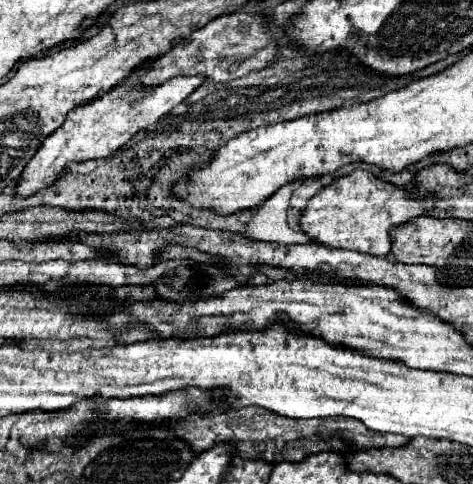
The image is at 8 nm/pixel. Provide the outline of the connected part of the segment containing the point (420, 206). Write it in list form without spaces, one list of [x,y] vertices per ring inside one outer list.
[[[354,170],[350,174],[338,176],[330,186],[324,186],[316,196],[312,196],[300,216],[302,232],[312,240],[328,248],[356,250],[372,256],[386,256],[390,250],[388,228],[408,222],[414,216],[422,216],[434,206],[436,198],[410,200],[406,188],[396,188],[376,180],[372,172]]]

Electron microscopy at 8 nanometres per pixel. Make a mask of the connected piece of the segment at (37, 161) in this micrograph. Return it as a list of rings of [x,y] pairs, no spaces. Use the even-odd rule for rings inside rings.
[[[178,76],[148,90],[146,88],[138,90],[136,86],[124,84],[112,88],[110,92],[106,92],[96,100],[90,100],[74,108],[72,112],[68,112],[64,124],[44,140],[44,146],[40,146],[40,150],[32,156],[32,160],[24,168],[24,174],[16,182],[16,196],[32,196],[42,188],[52,186],[52,182],[56,182],[56,178],[60,178],[74,162],[110,158],[116,150],[128,144],[134,134],[154,126],[176,104],[186,100],[202,82],[204,76],[182,76],[182,78]]]

